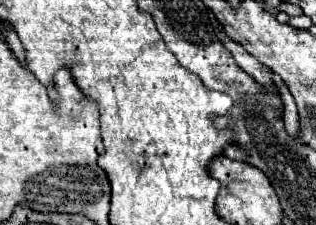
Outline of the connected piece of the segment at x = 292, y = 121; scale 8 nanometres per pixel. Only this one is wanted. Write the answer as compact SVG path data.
M272 73L272 80L281 93L280 96L284 105L283 120L286 131L292 138L300 138L299 116L294 98L278 74Z

